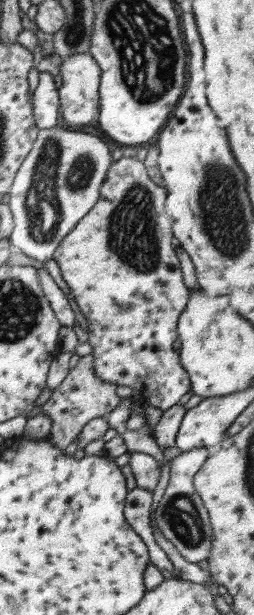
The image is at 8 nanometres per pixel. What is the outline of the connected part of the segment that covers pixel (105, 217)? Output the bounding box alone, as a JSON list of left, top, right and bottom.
[53,156,192,411]

